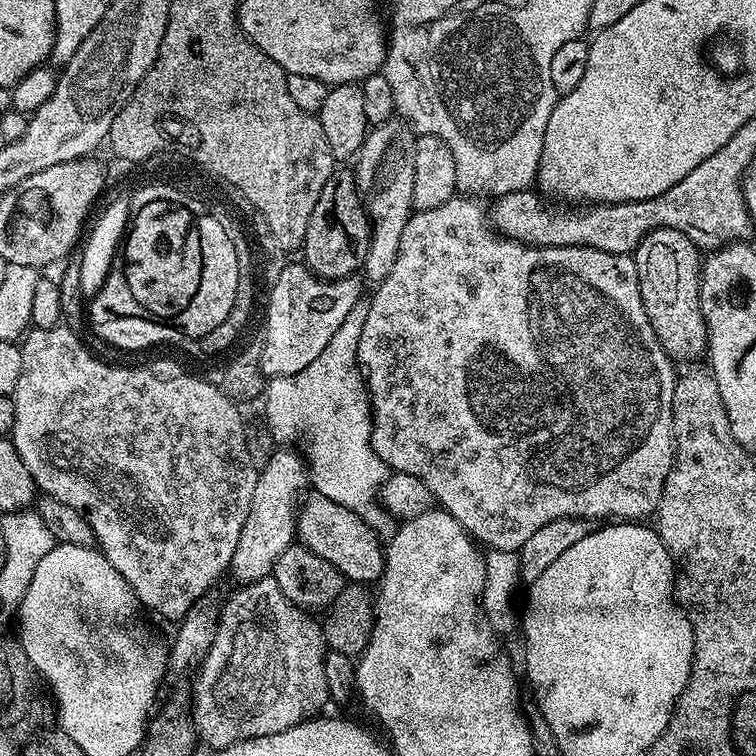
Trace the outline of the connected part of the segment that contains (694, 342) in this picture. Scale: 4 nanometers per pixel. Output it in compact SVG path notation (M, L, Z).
M659 228L642 238L636 247L634 259L642 306L646 306L650 326L654 326L669 356L676 362L688 362L694 356L703 357L708 347L708 325L700 309L701 249L690 238L686 238L686 234Z

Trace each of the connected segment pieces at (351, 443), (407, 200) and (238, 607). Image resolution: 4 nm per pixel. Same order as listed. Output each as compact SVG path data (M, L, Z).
M367 303L356 304L354 310L346 314L346 322L338 326L334 338L330 338L326 350L322 350L322 354L318 354L310 366L298 370L298 374L271 377L267 381L262 401L268 432L277 440L277 445L292 446L295 440L304 443L302 455L308 465L311 487L319 495L338 502L338 506L354 510L377 534L388 534L394 528L393 517L380 507L374 494L379 493L390 470L372 449L372 403L368 400L368 386L364 383L364 373L358 359L358 338L362 338L362 322L366 322L367 313Z
M393 118L375 125L362 142L358 155L355 157L354 175L356 187L363 199L364 207L368 210L368 219L372 221L372 237L366 250L366 258L362 269L363 275L369 276L372 282L379 282L390 274L390 266L398 258L398 242L402 242L402 230L408 217L412 215L412 199L414 198L414 146L417 133L407 120Z
M271 574L263 576L258 582L237 587L235 590L237 592L228 601L227 599L223 601L220 624L217 626L217 636L198 665L200 673L196 676L196 693L193 691L190 696L192 727L196 729L199 743L201 745L209 744L209 749L212 750L225 748L250 738L262 738L270 734L278 734L290 726L298 726L304 720L310 720L321 715L325 711L324 703L329 703L330 700L328 687L326 686L326 666L324 665L326 645L321 621L319 619L315 620L312 617L315 615L309 614L299 604L290 602L290 598L286 598L286 594L282 594L282 590L278 590L278 582Z

